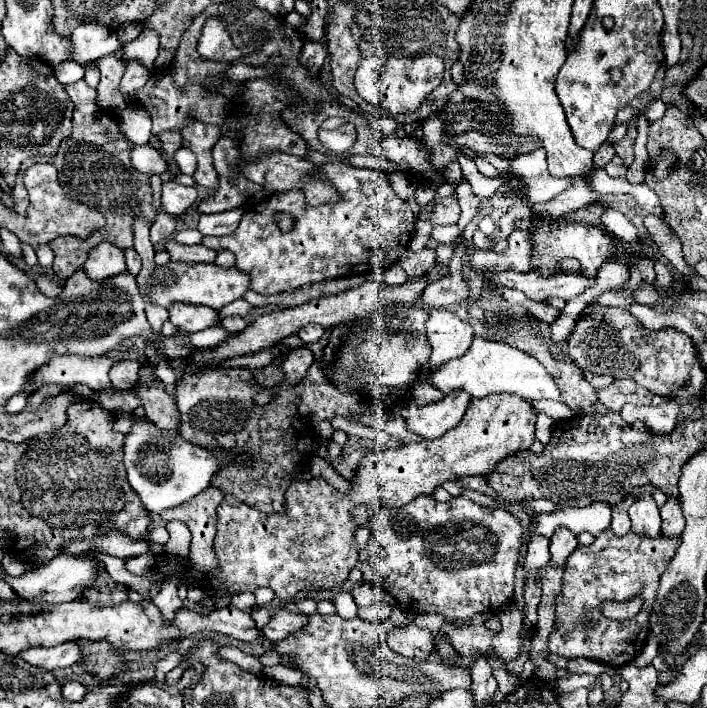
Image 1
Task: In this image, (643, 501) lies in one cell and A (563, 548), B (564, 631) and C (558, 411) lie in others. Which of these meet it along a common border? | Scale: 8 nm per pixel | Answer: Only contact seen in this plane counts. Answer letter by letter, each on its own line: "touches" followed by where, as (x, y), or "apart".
A: apart
B: touches (644, 534)
C: apart

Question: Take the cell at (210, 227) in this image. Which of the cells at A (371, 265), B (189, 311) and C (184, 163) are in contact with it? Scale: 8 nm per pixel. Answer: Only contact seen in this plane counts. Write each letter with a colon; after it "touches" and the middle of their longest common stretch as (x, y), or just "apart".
A: touches (229, 233)
B: apart
C: apart

